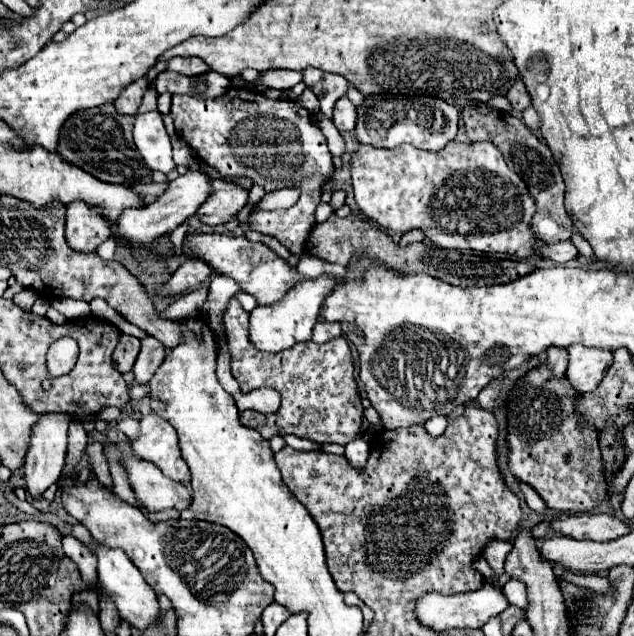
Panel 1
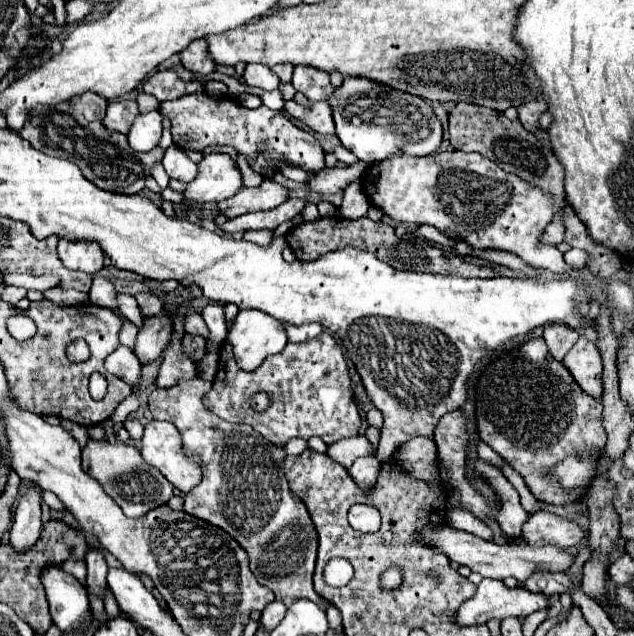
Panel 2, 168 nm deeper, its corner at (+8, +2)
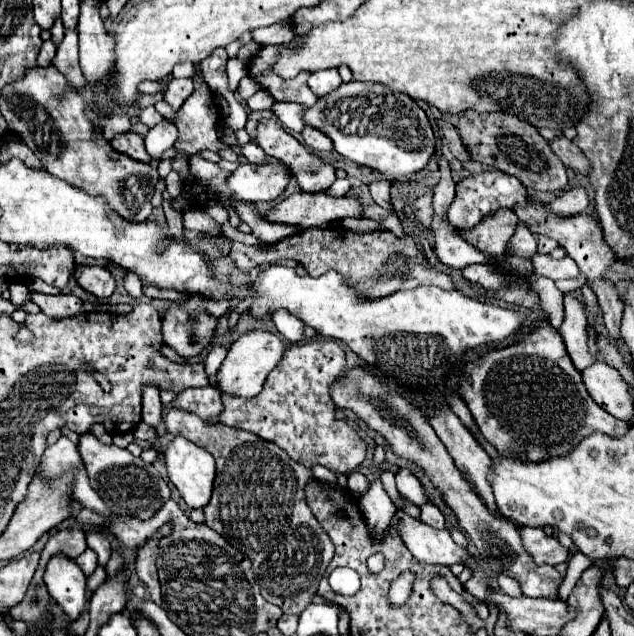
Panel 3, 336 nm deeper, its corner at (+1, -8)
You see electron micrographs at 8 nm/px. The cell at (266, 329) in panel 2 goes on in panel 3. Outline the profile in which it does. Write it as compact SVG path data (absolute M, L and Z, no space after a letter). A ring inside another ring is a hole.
M253 329L253 331L247 331L243 333L231 347L229 347L229 353L225 357L225 361L221 363L219 371L217 371L217 381L219 381L219 387L223 391L227 391L229 395L237 395L237 397L255 397L269 371L275 369L275 365L281 361L283 353L287 351L285 343L271 331L261 331L261 329Z

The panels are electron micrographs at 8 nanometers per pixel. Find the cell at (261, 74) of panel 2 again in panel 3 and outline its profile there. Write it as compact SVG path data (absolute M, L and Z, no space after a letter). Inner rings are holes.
M245 75L243 79L241 79L241 83L239 83L239 87L237 87L237 91L239 91L239 95L243 97L243 99L249 99L251 95L255 95L257 91L261 91L263 87L251 77L251 75Z

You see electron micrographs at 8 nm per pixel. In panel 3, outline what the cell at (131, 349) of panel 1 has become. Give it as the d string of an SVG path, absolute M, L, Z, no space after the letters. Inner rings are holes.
M155 385L143 387L143 423L157 427L161 423L161 401L159 389Z

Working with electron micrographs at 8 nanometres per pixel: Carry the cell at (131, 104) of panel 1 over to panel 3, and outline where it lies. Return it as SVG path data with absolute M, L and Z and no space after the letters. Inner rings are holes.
M127 131L127 133L119 133L111 139L111 145L115 147L115 151L121 151L125 155L131 155L133 159L137 161L143 161L143 163L149 163L151 157L147 155L145 151L145 145L143 145L143 137L133 133L133 131Z

